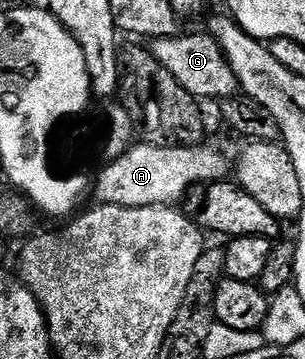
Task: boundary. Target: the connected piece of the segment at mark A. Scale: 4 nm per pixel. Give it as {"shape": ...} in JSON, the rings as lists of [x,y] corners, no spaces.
{"shape":[[[146,141],[136,142],[117,161],[107,163],[100,173],[99,180],[94,180],[93,195],[100,204],[121,205],[122,207],[169,207],[178,204],[193,187],[218,183],[229,175],[227,159],[215,147],[200,145],[197,147],[158,147]]]}

